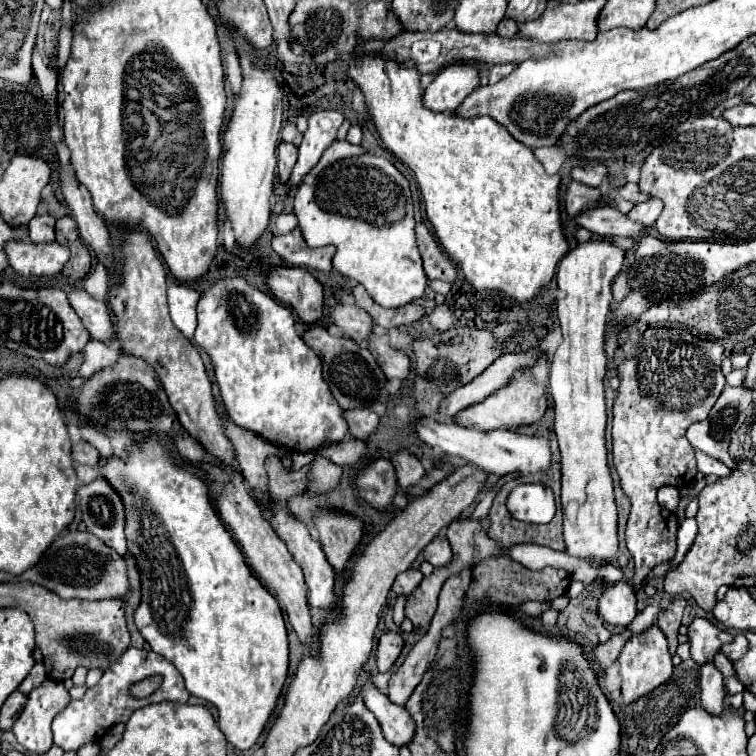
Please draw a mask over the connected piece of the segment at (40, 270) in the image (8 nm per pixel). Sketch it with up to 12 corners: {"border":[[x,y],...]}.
{"border":[[7,241],[9,265],[23,277],[55,275],[69,259],[57,241]]}

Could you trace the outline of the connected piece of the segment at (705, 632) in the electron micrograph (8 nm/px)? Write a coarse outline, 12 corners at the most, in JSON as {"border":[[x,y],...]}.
{"border":[[707,619],[689,625],[691,657],[703,665],[733,635]]}

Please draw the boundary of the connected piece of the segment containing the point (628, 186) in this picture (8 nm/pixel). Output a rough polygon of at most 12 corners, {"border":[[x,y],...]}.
{"border":[[625,183],[619,195],[633,204],[649,198],[639,191],[637,183]]}

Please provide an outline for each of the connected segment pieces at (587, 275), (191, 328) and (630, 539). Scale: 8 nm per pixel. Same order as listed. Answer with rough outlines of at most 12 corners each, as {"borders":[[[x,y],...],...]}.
{"borders":[[[625,249],[559,261],[551,395],[567,553],[617,553],[605,327]],[[169,275],[171,321],[187,339],[195,333],[199,291]],[[647,327],[617,367],[613,463],[635,593],[675,553],[661,485],[723,391],[723,347]]]}

